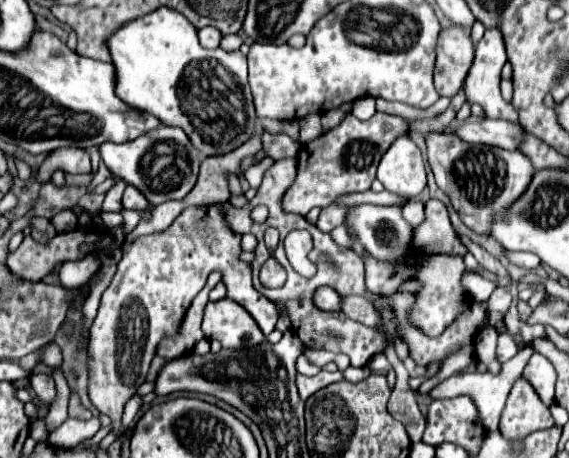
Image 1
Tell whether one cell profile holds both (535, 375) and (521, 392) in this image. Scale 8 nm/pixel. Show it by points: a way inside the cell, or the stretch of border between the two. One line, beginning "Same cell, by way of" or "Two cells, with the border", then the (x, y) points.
Two cells, with the border (522, 376), (534, 388), (534, 391), (536, 391), (538, 397), (542, 400), (542, 403), (544, 403), (544, 405), (547, 405), (550, 408)

